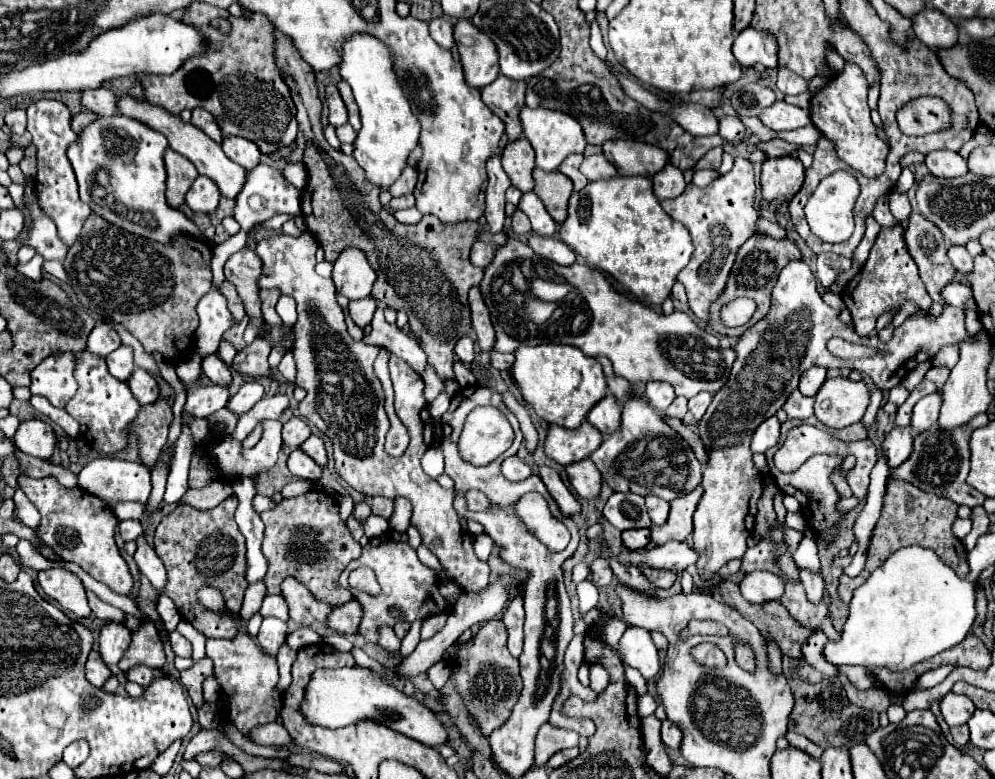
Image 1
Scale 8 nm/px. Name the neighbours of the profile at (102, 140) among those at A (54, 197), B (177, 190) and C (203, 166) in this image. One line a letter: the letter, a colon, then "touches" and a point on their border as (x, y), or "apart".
A: touches (75, 174)
B: touches (165, 182)
C: touches (146, 125)

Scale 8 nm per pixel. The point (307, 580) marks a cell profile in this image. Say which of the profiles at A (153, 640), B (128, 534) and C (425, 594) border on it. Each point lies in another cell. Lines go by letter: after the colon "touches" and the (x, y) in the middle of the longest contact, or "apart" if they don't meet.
A: apart
B: apart
C: touches (342, 572)

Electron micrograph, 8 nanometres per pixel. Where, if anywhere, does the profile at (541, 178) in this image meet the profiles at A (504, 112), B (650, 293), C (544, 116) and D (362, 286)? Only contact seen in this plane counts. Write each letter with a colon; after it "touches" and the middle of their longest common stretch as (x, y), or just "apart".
A: apart
B: touches (567, 208)
C: touches (545, 169)
D: apart

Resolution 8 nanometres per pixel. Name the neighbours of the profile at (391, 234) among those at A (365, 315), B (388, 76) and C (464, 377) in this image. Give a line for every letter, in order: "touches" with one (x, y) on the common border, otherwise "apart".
A: touches (375, 299)
B: touches (364, 174)
C: touches (453, 369)

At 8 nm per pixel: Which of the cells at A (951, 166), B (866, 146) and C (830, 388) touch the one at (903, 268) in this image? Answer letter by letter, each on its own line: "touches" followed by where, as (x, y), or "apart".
A: apart
B: apart
C: apart

